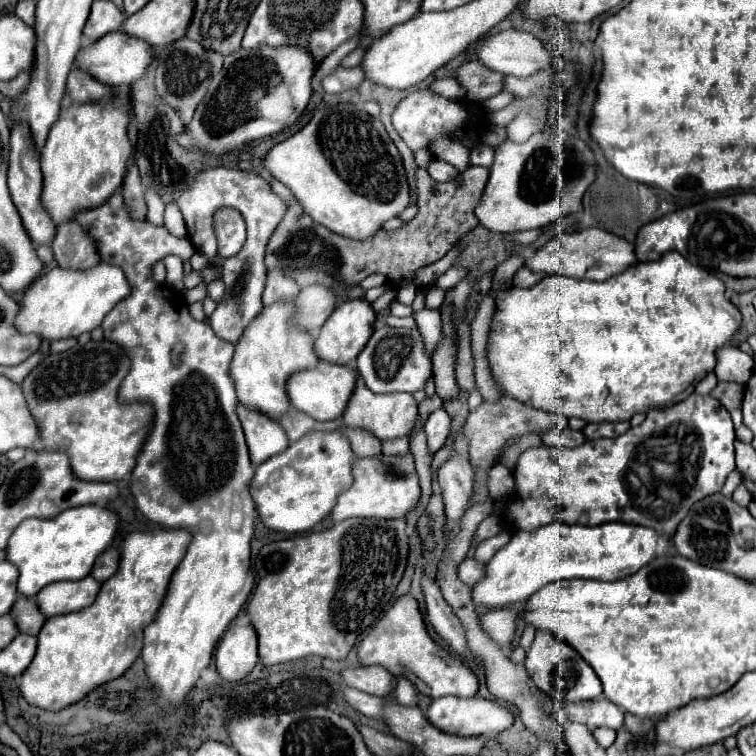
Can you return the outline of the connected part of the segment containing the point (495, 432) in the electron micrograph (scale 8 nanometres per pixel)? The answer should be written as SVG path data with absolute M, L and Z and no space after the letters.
M503 395L503 399L499 403L483 401L477 411L469 413L463 431L465 431L465 437L469 439L469 459L471 459L473 465L479 467L477 477L475 477L475 489L473 489L471 505L487 499L487 495L489 495L487 493L487 473L493 467L493 463L499 461L501 449L509 439L515 439L515 437L519 437L527 431L541 433L541 431L547 431L547 429L553 429L553 427L567 427L567 419L557 415L557 413L537 411L537 409L533 409L529 405L523 405L523 403L519 403L519 401L515 401L507 395Z

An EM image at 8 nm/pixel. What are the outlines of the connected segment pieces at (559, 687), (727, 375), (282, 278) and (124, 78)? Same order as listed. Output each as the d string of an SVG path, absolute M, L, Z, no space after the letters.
M539 631L535 635L535 641L533 641L531 649L527 651L525 669L527 669L533 685L541 693L545 693L557 701L577 703L577 701L599 699L603 695L601 681L593 675L593 669L573 651L573 647L553 639L553 635L549 635L549 631Z
M723 345L717 353L715 375L719 381L735 381L745 385L753 373L753 357L737 349L735 345Z
M281 267L267 271L267 283L263 291L263 305L275 303L277 299L291 299L299 293L299 285Z
M115 31L101 37L93 45L81 47L75 57L75 67L109 87L129 87L145 75L151 59L153 59L153 47L149 43L141 39L133 39L131 35L125 35L121 31Z

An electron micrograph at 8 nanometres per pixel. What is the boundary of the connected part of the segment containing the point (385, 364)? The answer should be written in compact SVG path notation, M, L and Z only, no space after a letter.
M377 327L369 343L357 355L355 367L373 393L415 393L425 389L425 383L433 375L431 355L425 351L423 337L419 329L395 329L395 327Z

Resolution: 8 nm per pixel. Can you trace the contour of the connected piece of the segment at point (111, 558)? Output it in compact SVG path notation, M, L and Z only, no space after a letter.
M115 547L107 549L107 551L95 561L95 567L93 567L91 575L97 577L97 581L101 581L101 583L107 581L111 575L117 573L117 569L119 569L119 559L121 559L119 549L115 549Z

